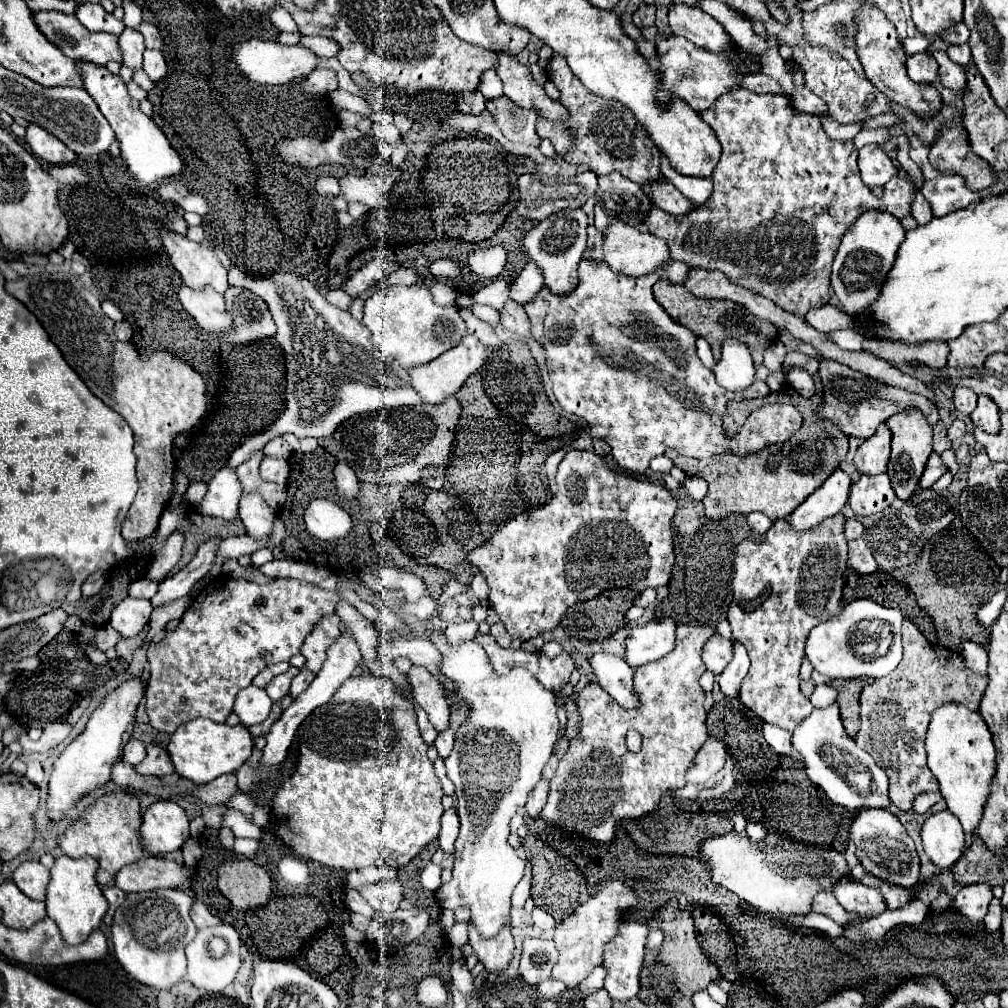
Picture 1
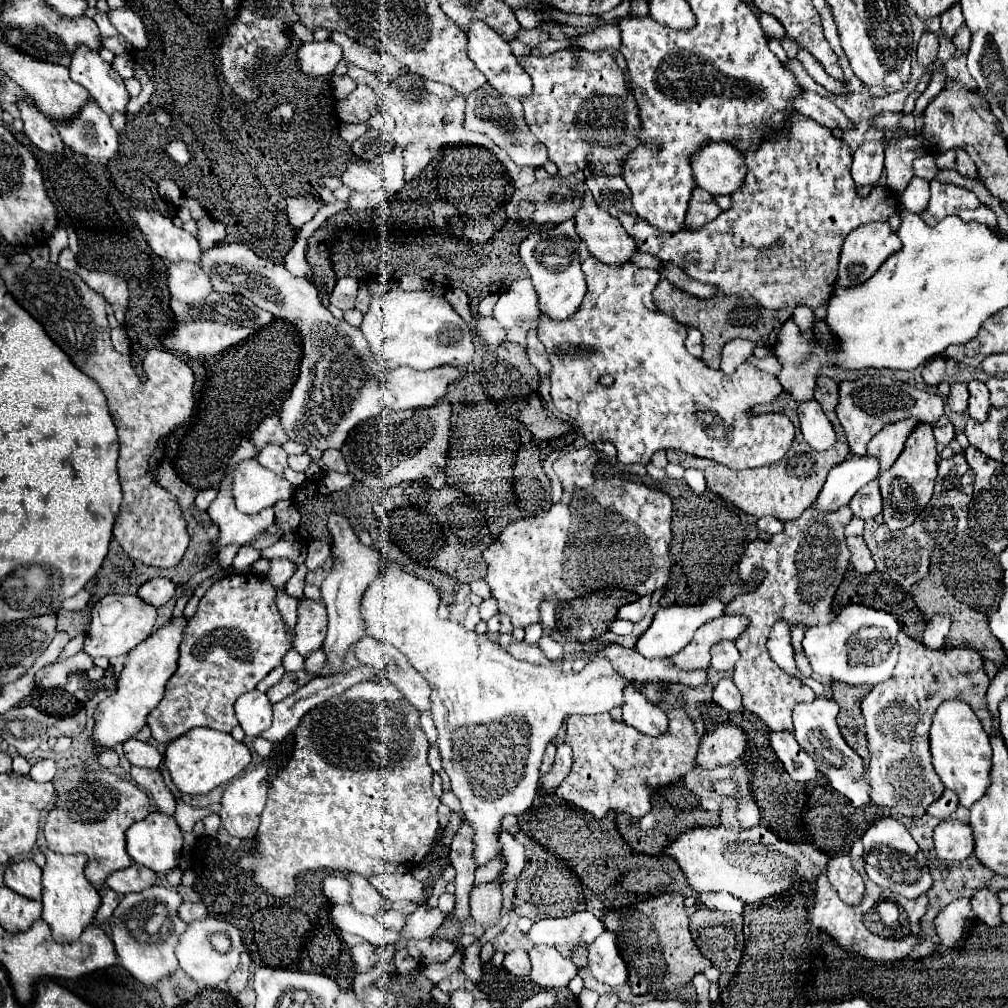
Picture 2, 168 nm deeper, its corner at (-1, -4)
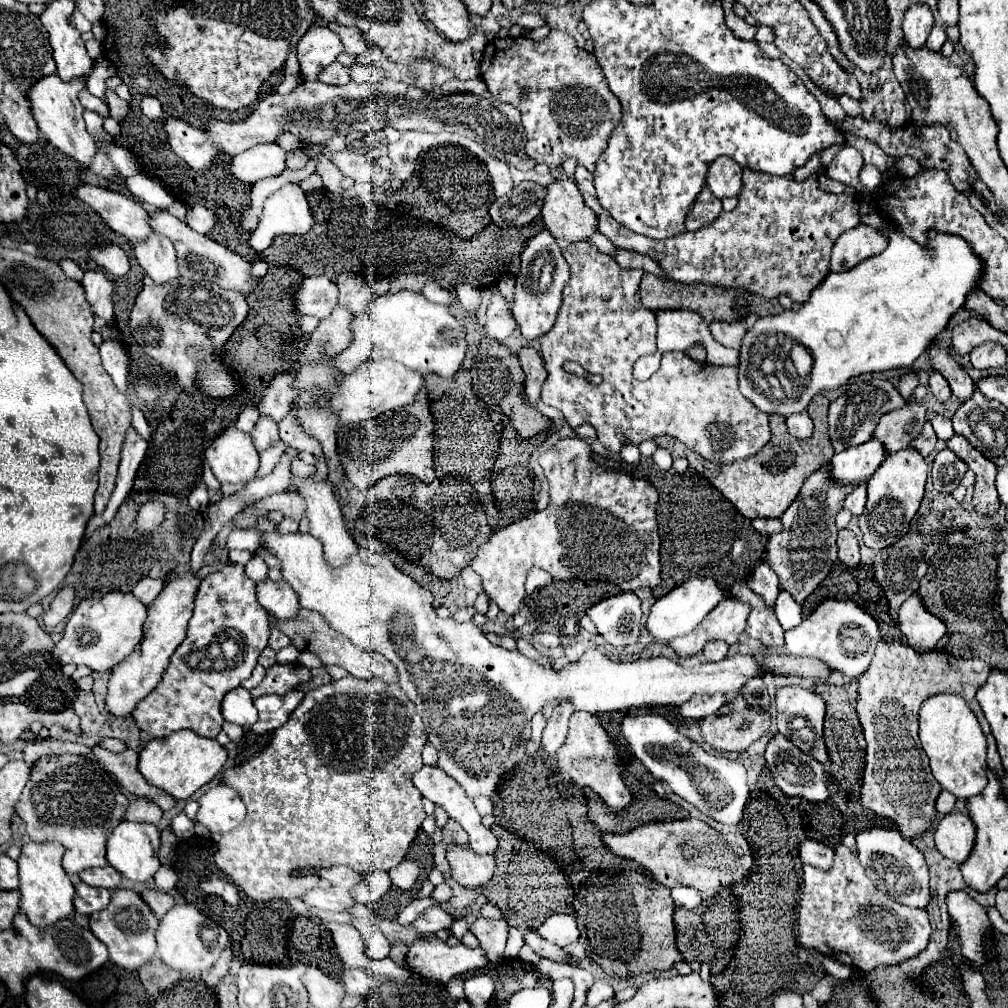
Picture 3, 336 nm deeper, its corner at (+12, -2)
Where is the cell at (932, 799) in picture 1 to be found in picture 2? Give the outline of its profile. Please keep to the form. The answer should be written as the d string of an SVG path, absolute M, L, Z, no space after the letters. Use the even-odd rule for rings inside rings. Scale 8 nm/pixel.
M945 790L943 796L937 802L933 802L933 806L927 808L927 812L931 816L937 816L937 818L945 820L945 818L951 818L951 814L957 810L957 806L959 806L957 804L957 794L953 794L951 790Z

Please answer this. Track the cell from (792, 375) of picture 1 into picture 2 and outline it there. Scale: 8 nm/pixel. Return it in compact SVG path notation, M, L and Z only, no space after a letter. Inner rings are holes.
M817 400L799 404L799 422L801 434L811 448L827 450L835 444L835 430L827 420L827 416L823 414Z

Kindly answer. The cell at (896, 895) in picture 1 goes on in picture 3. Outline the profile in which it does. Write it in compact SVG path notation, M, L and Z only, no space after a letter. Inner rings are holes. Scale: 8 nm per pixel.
M854 834L844 836L836 846L832 872L804 866L802 876L802 898L798 908L798 940L802 946L834 956L838 962L856 966L864 972L880 964L898 964L926 948L930 938L928 912L904 906L874 886L856 858Z

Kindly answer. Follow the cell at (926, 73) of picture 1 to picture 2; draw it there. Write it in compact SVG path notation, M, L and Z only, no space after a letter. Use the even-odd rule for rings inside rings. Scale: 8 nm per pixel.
M925 30L919 46L917 46L917 60L921 66L931 66L937 60L937 48L939 48L939 40L935 36L935 32Z

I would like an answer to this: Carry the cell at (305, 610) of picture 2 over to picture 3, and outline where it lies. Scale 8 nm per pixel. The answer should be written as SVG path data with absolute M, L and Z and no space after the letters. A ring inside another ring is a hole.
M266 580L262 584L258 584L258 602L274 612L274 616L278 616L278 620L292 620L298 616L300 612L300 600L298 594L290 588L288 582L274 582L274 580Z

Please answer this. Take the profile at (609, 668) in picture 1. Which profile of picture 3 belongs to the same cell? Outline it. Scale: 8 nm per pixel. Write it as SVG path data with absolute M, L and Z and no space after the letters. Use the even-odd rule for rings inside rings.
M658 714L624 716L622 734L628 740L634 756L652 772L652 776L658 780L666 780L672 792L686 798L702 814L728 826L742 818L750 790L746 784L746 770L740 762L708 754Z

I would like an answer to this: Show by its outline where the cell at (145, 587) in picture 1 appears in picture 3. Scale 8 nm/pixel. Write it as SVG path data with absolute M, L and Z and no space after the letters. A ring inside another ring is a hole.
M144 578L140 580L134 588L132 588L132 594L146 606L150 606L154 602L154 598L160 594L164 582L162 580L154 580L154 578Z

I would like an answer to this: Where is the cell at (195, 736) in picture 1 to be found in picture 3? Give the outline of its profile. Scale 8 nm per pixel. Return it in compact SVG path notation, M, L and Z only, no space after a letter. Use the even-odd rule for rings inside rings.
M180 730L170 734L168 738L150 740L140 752L140 774L154 786L162 788L176 800L188 800L200 786L208 784L226 764L226 750L212 738L200 736L192 730Z

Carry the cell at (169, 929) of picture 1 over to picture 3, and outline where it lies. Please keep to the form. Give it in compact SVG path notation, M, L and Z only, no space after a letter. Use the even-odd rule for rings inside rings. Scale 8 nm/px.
M114 890L108 908L90 916L90 930L94 932L94 936L98 940L102 940L108 946L110 962L128 972L138 970L142 964L146 964L154 958L156 928L158 928L156 914L144 902L142 894L136 890Z

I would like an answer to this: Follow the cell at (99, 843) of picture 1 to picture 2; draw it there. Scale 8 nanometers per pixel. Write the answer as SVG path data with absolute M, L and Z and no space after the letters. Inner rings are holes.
M75 766L57 774L53 778L53 786L55 786L57 800L55 800L55 806L49 810L45 826L43 826L47 848L59 854L79 854L79 852L87 854L89 860L85 866L85 878L95 886L101 886L111 872L131 866L133 860L125 852L125 830L149 814L147 794L141 792L129 780L123 780L121 776L109 770L91 770L85 766Z

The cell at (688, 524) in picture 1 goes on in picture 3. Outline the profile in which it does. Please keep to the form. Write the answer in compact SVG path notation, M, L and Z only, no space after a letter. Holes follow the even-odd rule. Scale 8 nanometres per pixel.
M642 460L642 464L636 468L642 472L642 476L648 476L648 482L658 490L658 526L660 526L660 540L662 540L662 550L660 550L660 560L662 560L662 582L654 588L654 596L660 598L678 584L682 584L688 576L706 576L706 578L716 578L720 588L730 590L736 580L744 580L752 574L756 568L758 560L764 554L766 548L766 536L758 534L750 520L744 518L706 478L696 474L694 470L686 470L684 474L676 474L672 470L664 472L654 466L654 462Z

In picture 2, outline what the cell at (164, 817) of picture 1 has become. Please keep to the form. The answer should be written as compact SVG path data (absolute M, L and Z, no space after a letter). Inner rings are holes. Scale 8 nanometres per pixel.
M151 812L145 820L139 820L127 830L127 854L131 856L133 862L147 866L155 874L165 874L179 864L181 856L181 844L183 844L183 834L175 822L173 816L165 816L161 812Z

